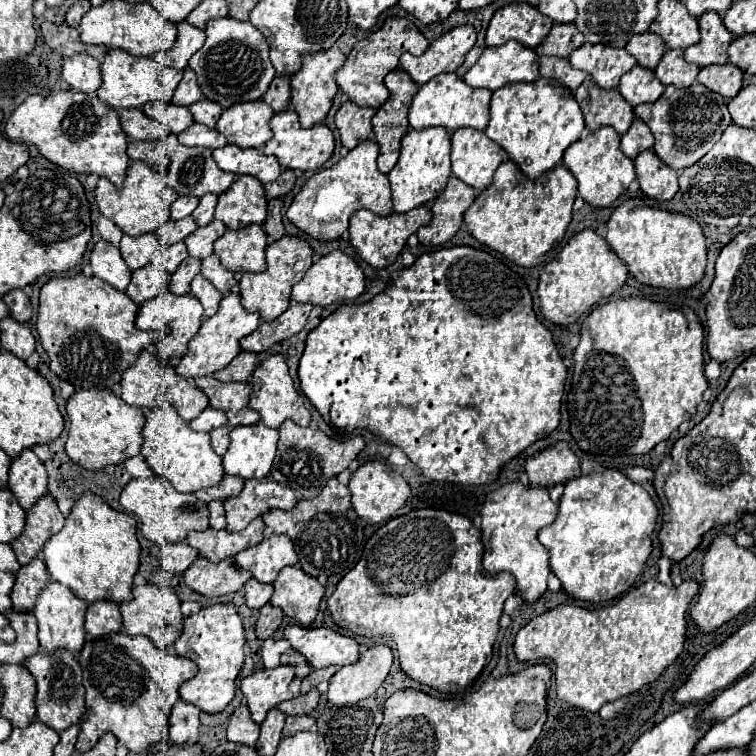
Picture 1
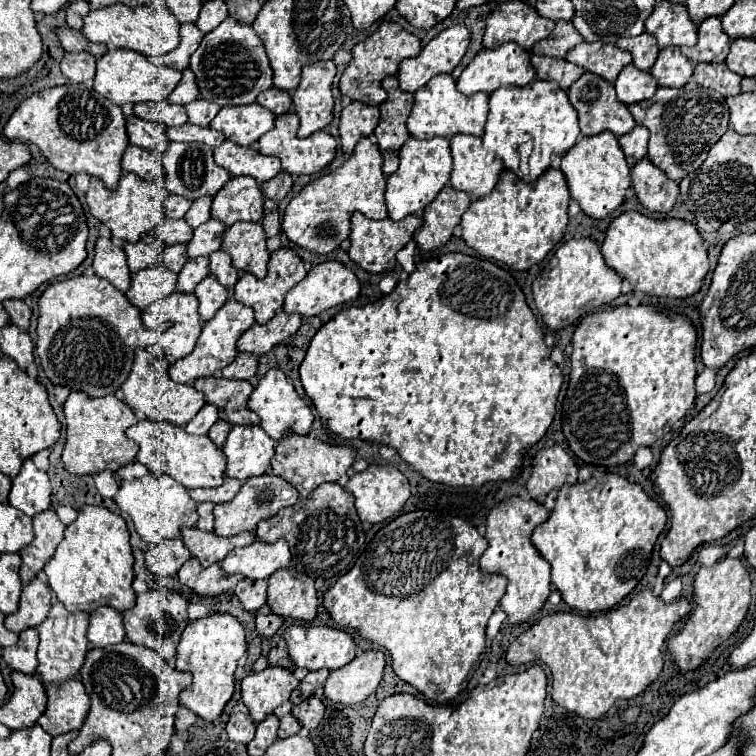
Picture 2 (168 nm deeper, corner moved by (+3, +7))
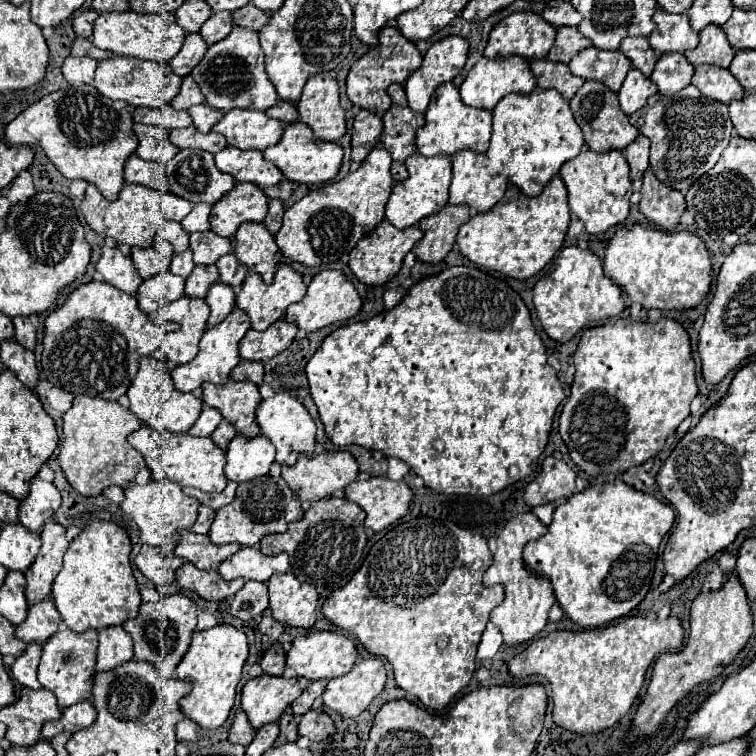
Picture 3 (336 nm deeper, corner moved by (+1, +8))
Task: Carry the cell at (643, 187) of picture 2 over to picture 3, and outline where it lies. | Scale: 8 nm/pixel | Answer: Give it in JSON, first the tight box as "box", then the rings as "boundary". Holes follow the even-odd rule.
{"box":[640,169,684,231],"boundary":[[[652,169],[642,177],[642,201],[640,211],[656,225],[672,231],[680,223],[680,215],[684,213],[684,195],[680,191],[672,191],[666,185],[656,181]]]}

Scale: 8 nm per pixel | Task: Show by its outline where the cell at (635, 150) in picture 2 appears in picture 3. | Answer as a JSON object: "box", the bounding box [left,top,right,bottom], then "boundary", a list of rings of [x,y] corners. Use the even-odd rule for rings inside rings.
{"box":[624,135,650,181],"boundary":[[[640,135],[628,149],[624,149],[624,157],[630,165],[630,179],[632,181],[642,179],[642,175],[646,173],[646,169],[648,169],[648,151],[650,151],[650,145],[648,145],[648,139],[644,135]]]}

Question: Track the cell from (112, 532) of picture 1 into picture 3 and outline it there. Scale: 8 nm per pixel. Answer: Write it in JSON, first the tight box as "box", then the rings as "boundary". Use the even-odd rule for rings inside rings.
{"box":[52,521,140,633],"boundary":[[[94,521],[70,543],[64,555],[64,567],[58,573],[52,595],[64,623],[84,633],[88,629],[106,629],[134,619],[140,607],[140,591],[130,567],[130,539],[122,527],[110,521]]]}

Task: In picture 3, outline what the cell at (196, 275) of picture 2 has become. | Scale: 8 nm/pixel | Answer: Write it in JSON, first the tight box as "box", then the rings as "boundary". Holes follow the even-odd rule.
{"box":[186,265,218,299],"boundary":[[[196,265],[192,275],[186,279],[186,295],[204,299],[210,285],[214,285],[216,281],[218,281],[216,265]]]}

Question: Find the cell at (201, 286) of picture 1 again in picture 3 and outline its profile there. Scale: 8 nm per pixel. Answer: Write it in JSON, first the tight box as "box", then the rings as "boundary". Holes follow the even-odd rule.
{"box":[204,283,234,327],"boundary":[[[216,283],[210,287],[206,299],[204,299],[210,307],[210,319],[208,319],[208,325],[214,327],[218,323],[222,323],[228,313],[234,309],[234,289],[230,285],[224,285],[224,283]]]}

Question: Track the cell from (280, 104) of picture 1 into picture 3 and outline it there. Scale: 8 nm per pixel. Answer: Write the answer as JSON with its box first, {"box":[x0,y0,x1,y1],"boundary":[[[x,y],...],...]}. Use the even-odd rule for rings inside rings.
{"box":[266,101,298,123],"boundary":[[[278,101],[272,109],[266,111],[266,115],[272,119],[278,119],[282,123],[294,123],[298,119],[296,107],[292,103],[286,103],[286,101]]]}

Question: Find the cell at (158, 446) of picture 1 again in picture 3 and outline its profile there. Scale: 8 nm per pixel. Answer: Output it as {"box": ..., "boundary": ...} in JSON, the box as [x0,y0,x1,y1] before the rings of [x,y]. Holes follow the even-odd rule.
{"box":[128,427,226,493],"boundary":[[[140,427],[138,431],[130,433],[128,443],[138,453],[142,453],[148,469],[152,471],[152,479],[172,479],[182,487],[194,487],[204,493],[220,493],[226,487],[226,455],[220,447],[214,445],[210,437],[192,437],[188,433],[170,433],[154,431],[152,427]]]}

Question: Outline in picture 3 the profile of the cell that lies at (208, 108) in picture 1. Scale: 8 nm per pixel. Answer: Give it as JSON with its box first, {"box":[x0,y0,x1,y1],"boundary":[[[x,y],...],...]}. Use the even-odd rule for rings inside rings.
{"box":[188,103,222,133],"boundary":[[[206,103],[188,109],[188,113],[192,115],[194,127],[196,127],[200,133],[208,133],[208,131],[212,129],[212,125],[222,119],[222,113],[220,113],[218,109],[212,109],[212,107],[206,105]]]}

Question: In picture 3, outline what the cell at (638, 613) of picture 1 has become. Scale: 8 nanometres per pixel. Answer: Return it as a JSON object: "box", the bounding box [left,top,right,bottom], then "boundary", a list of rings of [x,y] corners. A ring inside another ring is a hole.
{"box":[508,617,682,735],"boundary":[[[624,617],[602,629],[590,631],[552,631],[532,641],[526,651],[508,665],[512,677],[542,675],[550,681],[554,699],[554,723],[566,731],[588,735],[612,727],[632,707],[650,663],[664,651],[682,645],[680,619],[664,621],[648,617]]]}

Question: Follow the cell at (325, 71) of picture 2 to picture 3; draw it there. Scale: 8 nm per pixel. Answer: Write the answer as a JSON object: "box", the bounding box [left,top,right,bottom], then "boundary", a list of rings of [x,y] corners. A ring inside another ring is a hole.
{"box":[298,73,346,141],"boundary":[[[330,73],[310,77],[298,103],[300,121],[322,141],[340,141],[346,133],[346,115],[338,101],[338,83]]]}

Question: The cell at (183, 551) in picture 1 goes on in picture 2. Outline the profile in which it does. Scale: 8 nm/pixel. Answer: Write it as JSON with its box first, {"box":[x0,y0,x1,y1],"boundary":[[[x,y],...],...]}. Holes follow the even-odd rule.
{"box":[146,538,190,576],"boundary":[[[174,538],[150,546],[150,550],[146,552],[146,566],[156,576],[172,576],[188,558],[190,550],[186,550],[182,538]]]}

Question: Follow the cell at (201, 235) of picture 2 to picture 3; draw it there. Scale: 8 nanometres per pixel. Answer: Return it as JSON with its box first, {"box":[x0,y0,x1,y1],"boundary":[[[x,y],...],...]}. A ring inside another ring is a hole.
{"box":[190,231,230,265],"boundary":[[[212,231],[192,233],[190,251],[194,255],[196,265],[214,265],[222,255],[230,253],[230,239],[218,237]]]}

